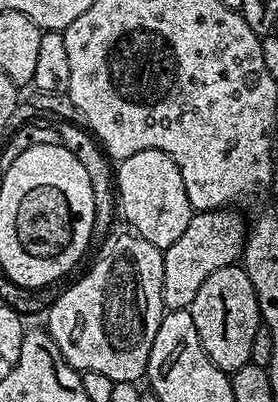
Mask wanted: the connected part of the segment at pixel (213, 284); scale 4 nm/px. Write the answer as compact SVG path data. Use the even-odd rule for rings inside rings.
M243 264L214 270L204 280L202 287L198 287L198 295L194 295L190 308L194 327L198 327L198 339L202 339L206 355L223 373L231 375L251 362L254 335L258 335L262 322L258 311L258 295Z

